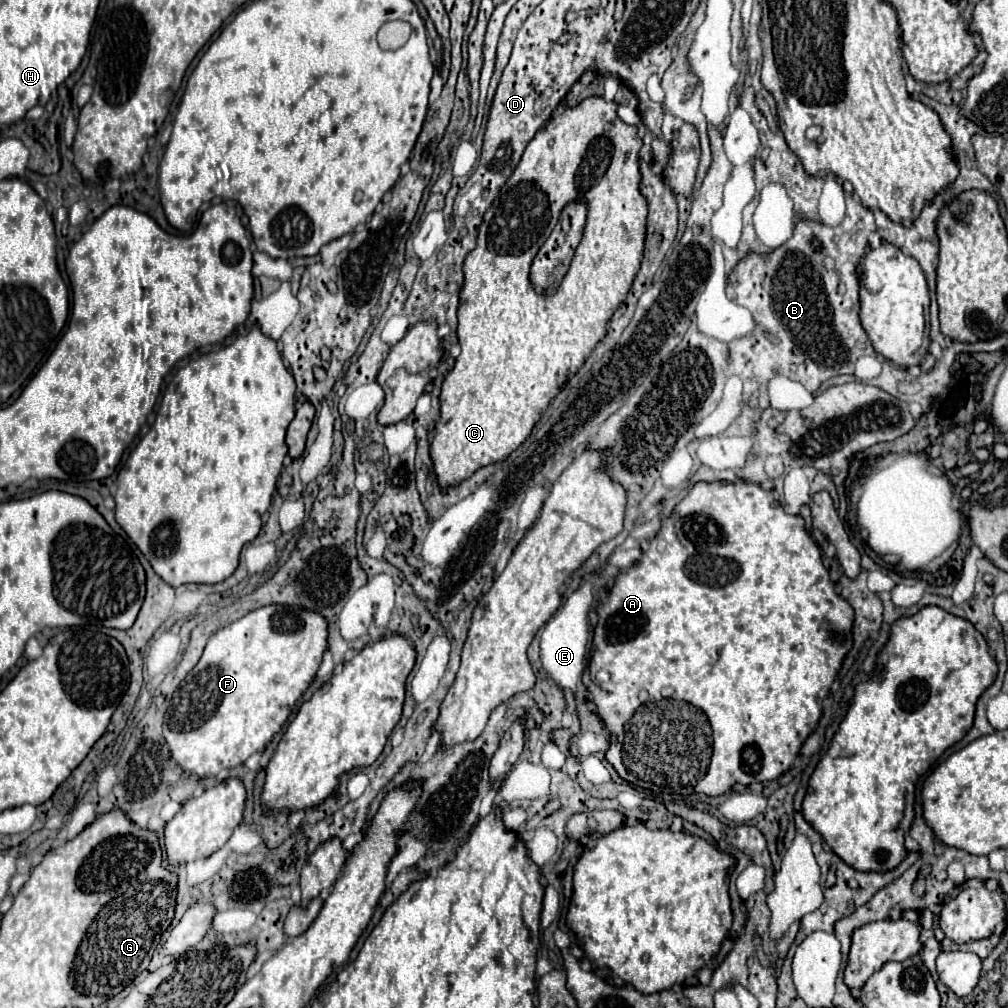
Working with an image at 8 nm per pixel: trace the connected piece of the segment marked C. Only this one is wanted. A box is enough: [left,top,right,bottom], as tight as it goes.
[431,96,647,486]

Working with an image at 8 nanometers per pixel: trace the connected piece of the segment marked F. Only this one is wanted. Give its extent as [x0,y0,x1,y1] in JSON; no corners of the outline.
[163,604,327,778]

